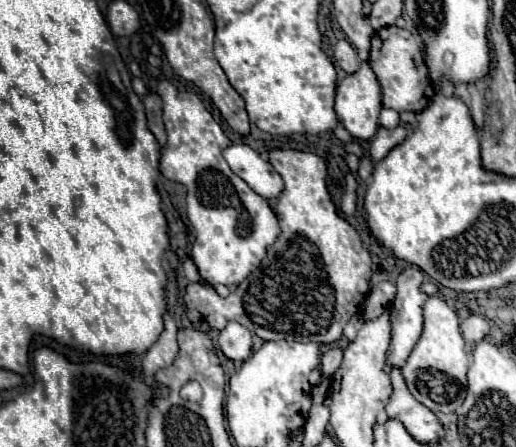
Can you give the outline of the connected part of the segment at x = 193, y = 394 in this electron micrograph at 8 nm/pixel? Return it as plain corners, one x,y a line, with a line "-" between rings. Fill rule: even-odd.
189,382
187,386
183,386
181,396
187,398
187,400
193,400
193,402
199,402
199,398
203,396
203,390
201,390
201,386
197,382

